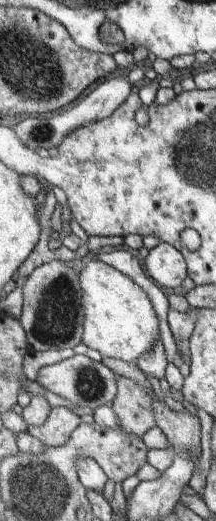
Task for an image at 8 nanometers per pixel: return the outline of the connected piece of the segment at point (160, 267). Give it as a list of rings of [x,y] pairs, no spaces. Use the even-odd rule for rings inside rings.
[[[160,242],[144,258],[147,277],[160,287],[175,288],[187,276],[185,259],[173,245]]]

